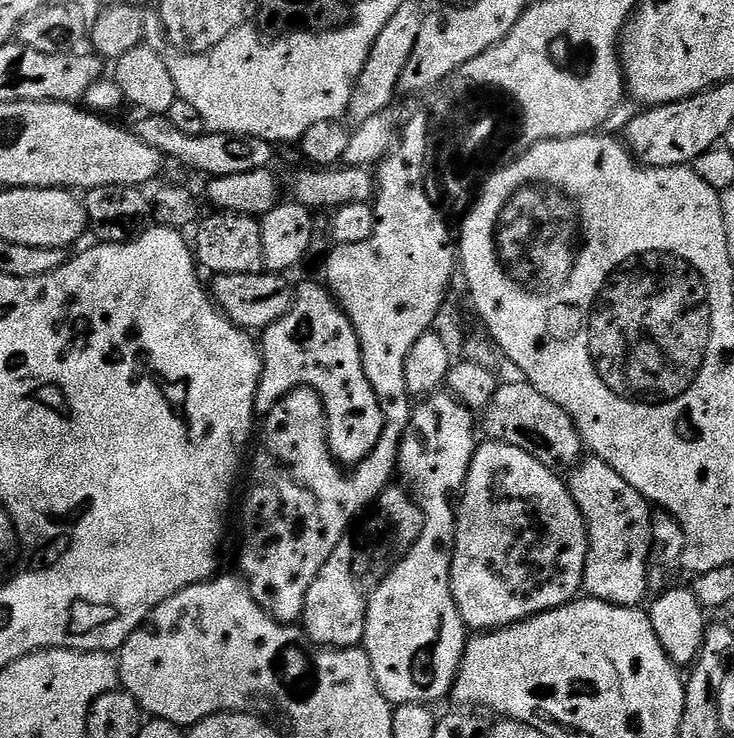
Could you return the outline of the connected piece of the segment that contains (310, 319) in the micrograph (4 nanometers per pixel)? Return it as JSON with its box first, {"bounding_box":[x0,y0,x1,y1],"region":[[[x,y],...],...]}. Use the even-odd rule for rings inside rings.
{"bounding_box":[255,281,384,466],"region":[[[306,281],[298,288],[288,315],[263,329],[264,337],[259,337],[262,363],[255,415],[267,416],[281,398],[296,388],[312,388],[324,402],[324,423],[328,425],[332,456],[341,466],[355,466],[378,446],[384,429],[384,408],[364,369],[352,317],[340,307],[331,291],[320,284]]]}

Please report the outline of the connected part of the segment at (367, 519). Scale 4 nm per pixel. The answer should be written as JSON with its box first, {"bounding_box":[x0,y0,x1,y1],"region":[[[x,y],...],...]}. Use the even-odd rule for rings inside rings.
{"bounding_box":[302,486,424,648],"region":[[[389,486],[357,515],[350,525],[350,531],[341,538],[338,546],[334,546],[334,554],[326,558],[326,566],[318,570],[318,578],[314,578],[314,586],[306,594],[302,627],[314,644],[322,644],[326,648],[352,648],[364,639],[366,630],[366,610],[370,593],[383,582],[384,577],[407,552],[412,549],[420,530],[424,525],[424,514],[407,487]]]}

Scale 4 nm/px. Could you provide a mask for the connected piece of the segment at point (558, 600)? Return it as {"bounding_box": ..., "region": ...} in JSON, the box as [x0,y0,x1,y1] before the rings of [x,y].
{"bounding_box":[450,442,588,630],"region":[[[503,442],[487,443],[477,447],[458,496],[456,550],[450,574],[452,597],[460,617],[472,630],[507,628],[509,624],[577,599],[584,586],[588,557],[588,527],[568,493],[567,483],[526,450]]]}

